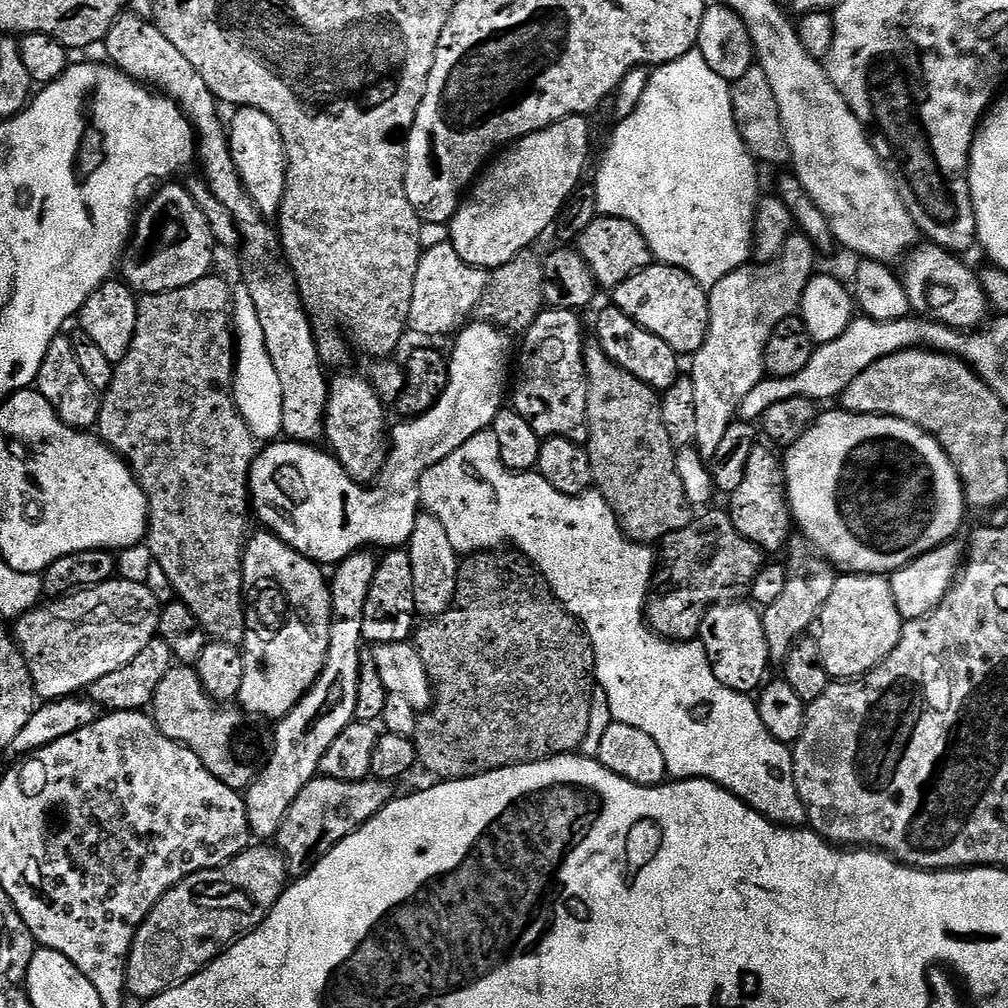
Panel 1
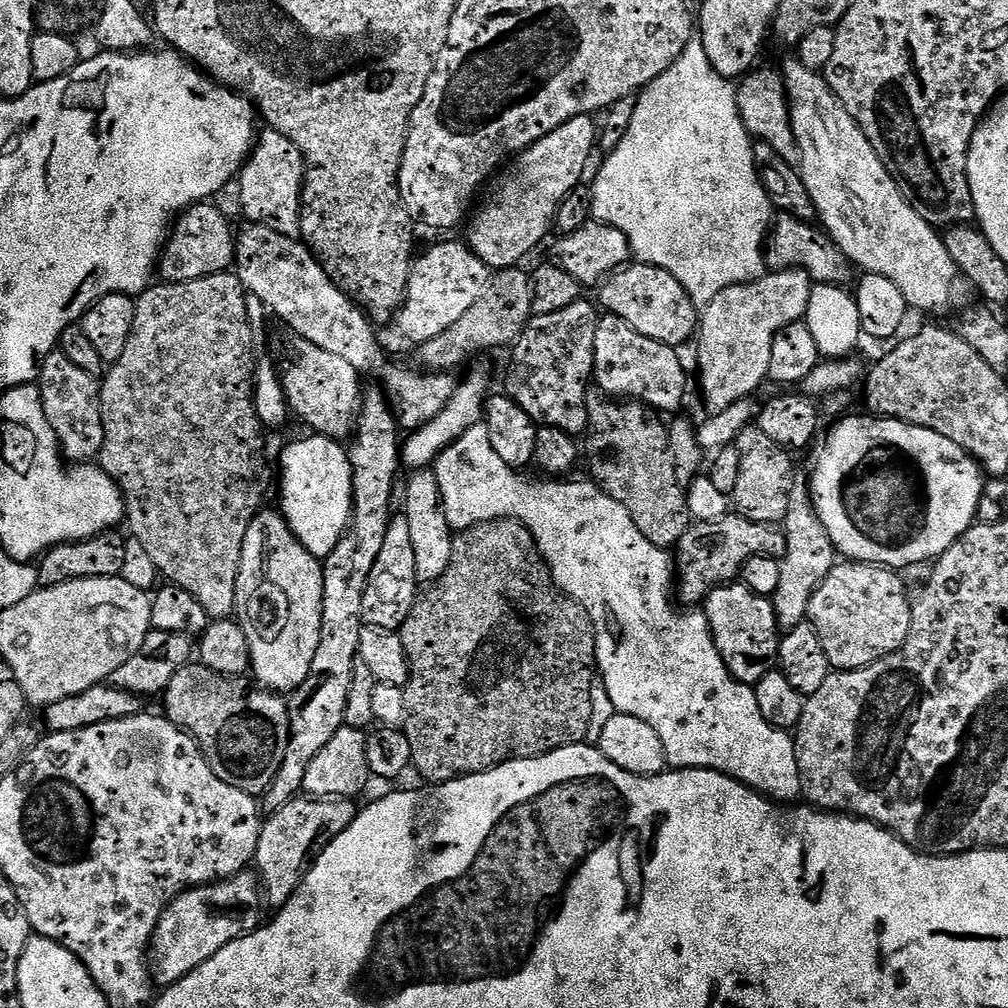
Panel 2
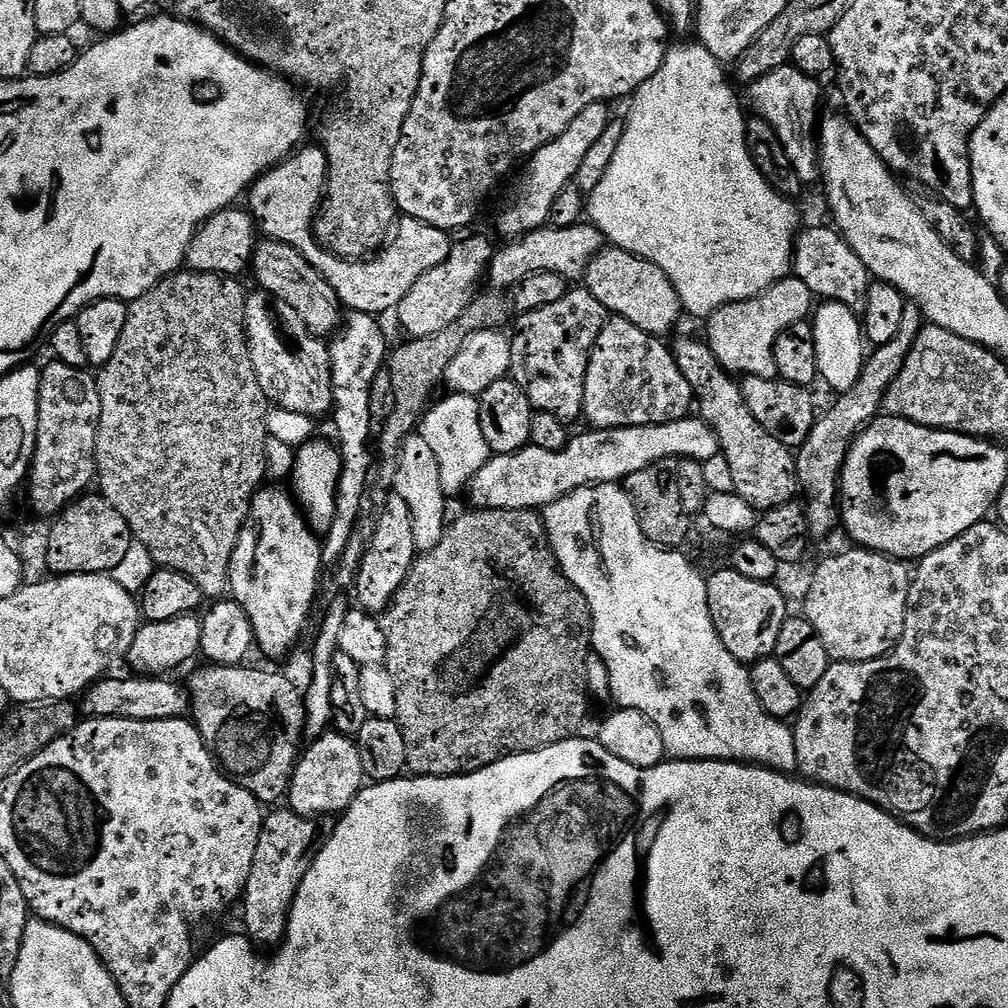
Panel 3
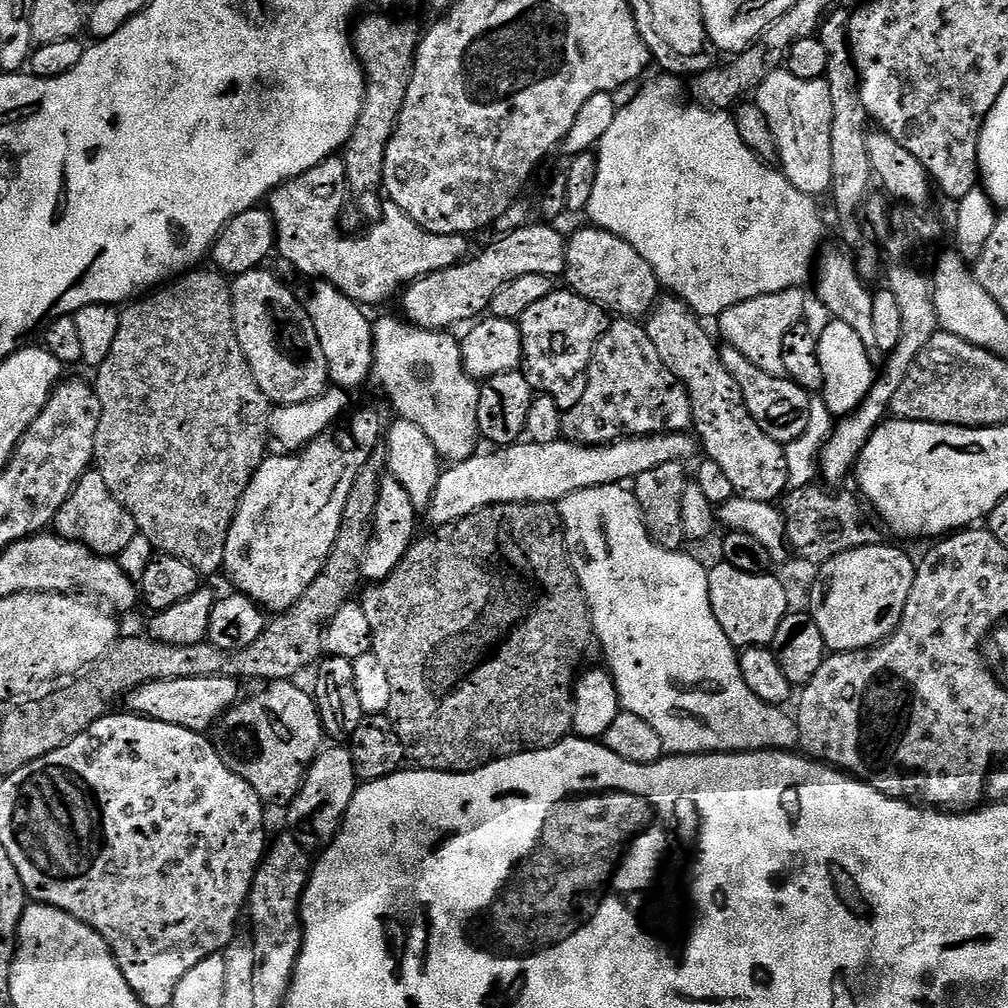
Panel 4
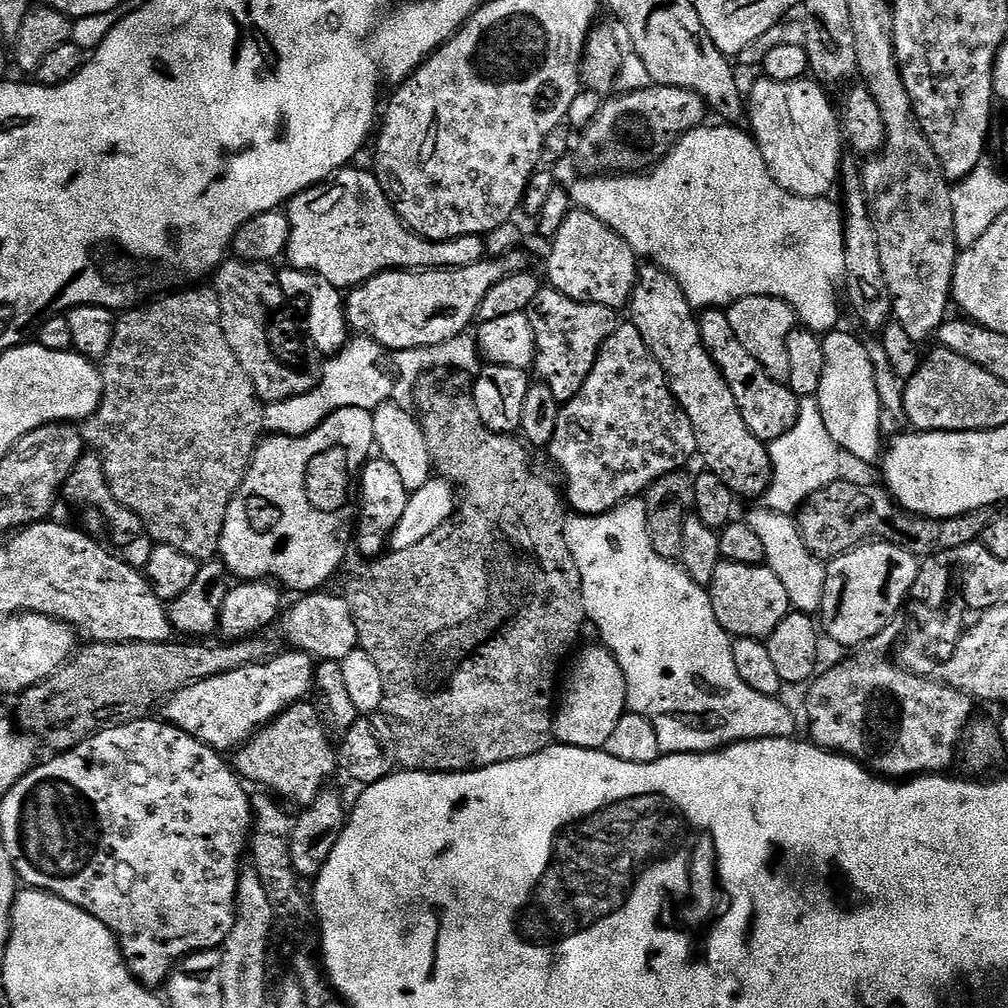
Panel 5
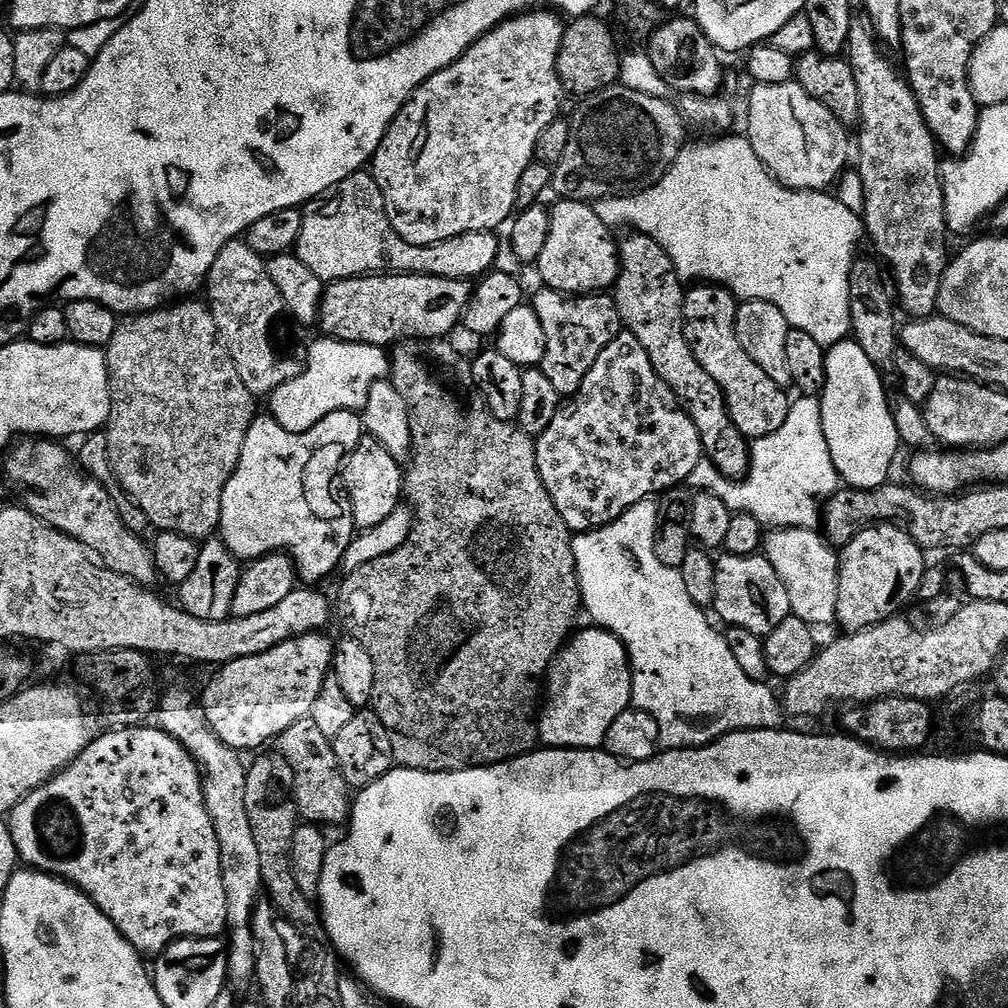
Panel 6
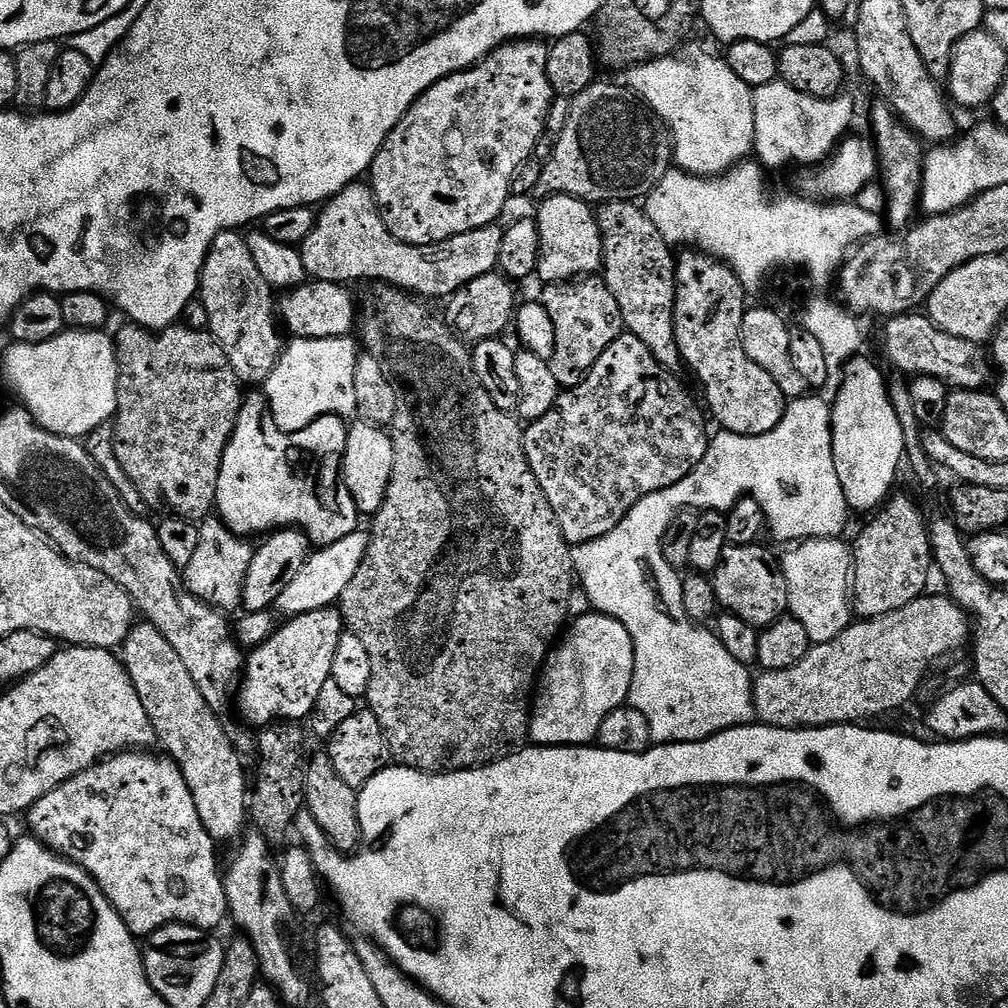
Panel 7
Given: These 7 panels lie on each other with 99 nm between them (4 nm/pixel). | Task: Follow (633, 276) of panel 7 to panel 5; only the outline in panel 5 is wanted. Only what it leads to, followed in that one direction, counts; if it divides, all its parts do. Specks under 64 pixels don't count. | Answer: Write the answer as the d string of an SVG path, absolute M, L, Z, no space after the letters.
M648 262L639 269L636 289L630 301L630 323L642 334L642 342L654 354L668 379L674 398L682 406L690 426L694 426L696 451L704 459L703 467L718 474L738 498L763 497L772 481L772 459L768 444L758 439L742 419L742 410L730 394L726 378L706 350L700 333L700 321L690 306L682 286L666 270Z

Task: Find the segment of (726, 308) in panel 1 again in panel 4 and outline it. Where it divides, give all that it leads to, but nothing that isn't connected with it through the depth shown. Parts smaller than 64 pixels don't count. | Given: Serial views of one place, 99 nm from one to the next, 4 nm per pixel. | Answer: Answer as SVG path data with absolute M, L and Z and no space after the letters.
M791 288L778 294L766 294L762 298L750 298L750 302L738 302L738 306L730 306L730 310L718 317L720 332L724 335L723 343L738 350L738 354L746 354L746 358L750 358L750 362L754 362L758 370L766 370L766 374L784 376L782 342L786 339L790 326L805 319L804 307L807 306L808 300L804 294L804 288Z

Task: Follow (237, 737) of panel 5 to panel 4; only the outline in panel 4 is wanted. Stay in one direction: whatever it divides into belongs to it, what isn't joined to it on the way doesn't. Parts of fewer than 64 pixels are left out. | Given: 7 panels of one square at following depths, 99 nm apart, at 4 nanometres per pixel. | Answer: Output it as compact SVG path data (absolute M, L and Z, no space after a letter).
M231 676L170 678L158 682L146 682L126 698L127 711L131 715L141 716L147 720L170 722L170 726L182 726L186 730L204 734L241 699L240 688L242 688L241 681Z

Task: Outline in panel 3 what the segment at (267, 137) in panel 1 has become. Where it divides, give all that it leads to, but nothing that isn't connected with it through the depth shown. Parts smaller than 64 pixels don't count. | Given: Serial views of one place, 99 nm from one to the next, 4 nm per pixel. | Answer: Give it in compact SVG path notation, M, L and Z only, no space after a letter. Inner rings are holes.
M301 147L282 164L265 172L246 193L247 211L251 212L259 231L267 239L277 240L286 246L294 246L330 282L330 290L338 294L341 305L348 312L361 312L377 318L383 312L396 310L410 288L427 271L441 266L450 257L453 238L445 229L430 226L418 218L401 215L394 238L386 247L371 258L345 258L335 256L330 249L321 245L314 231L320 205L328 186L328 159L323 147ZM400 228L400 229L399 229ZM396 236L396 240L395 240Z

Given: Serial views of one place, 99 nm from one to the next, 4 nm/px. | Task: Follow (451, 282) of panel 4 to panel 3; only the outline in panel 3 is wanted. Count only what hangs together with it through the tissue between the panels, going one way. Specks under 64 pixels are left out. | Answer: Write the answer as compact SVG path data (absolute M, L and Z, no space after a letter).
M581 222L569 228L545 226L505 244L508 245L495 253L486 275L487 283L492 283L491 287L496 290L515 289L527 276L539 272L558 274L569 282L583 281L594 258L606 247L603 234L591 222Z

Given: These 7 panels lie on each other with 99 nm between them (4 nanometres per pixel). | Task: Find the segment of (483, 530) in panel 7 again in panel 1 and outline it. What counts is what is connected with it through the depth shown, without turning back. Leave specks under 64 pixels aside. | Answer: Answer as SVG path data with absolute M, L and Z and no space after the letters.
M489 550L469 555L461 563L452 605L441 616L419 625L414 632L414 643L422 658L422 666L426 666L434 697L431 708L416 721L416 758L421 769L424 767L430 775L436 776L432 778L440 782L465 780L471 776L480 776L484 772L510 768L514 764L536 764L540 760L572 754L579 749L586 737L586 730L589 729L591 694L596 670L594 646L584 632L584 625L564 609L558 597L552 593L550 585L544 581L544 575L532 565L528 557L520 555L519 551Z

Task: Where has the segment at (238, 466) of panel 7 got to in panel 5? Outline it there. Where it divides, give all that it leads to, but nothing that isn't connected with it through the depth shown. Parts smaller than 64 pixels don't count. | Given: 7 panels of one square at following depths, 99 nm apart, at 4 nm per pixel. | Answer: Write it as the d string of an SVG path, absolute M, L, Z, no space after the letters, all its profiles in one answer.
M367 408L332 412L304 436L272 434L261 439L246 478L226 510L226 522L222 526L218 556L229 573L240 582L271 578L285 589L293 588L296 594L323 589L324 583L343 566L348 548L350 552L354 540L354 500L348 497L348 487L351 484L353 487L354 474L364 467L375 448L374 418Z

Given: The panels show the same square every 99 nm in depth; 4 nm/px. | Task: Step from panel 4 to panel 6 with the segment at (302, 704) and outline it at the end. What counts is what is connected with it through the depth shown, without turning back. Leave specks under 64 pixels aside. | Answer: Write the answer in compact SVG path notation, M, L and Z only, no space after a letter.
M309 718L294 722L290 730L283 732L278 747L279 755L292 768L294 774L294 799L301 817L312 826L343 825L352 815L354 796L346 778L342 778L332 741L328 740L326 734L322 734L322 730L318 730L318 726L314 726L314 722Z

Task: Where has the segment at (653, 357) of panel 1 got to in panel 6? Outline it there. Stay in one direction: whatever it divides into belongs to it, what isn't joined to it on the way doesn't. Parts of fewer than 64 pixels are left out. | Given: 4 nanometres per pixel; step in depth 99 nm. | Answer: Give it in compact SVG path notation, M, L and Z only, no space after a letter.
M626 330L598 354L598 362L590 366L590 374L574 395L561 403L554 422L541 436L535 437L538 474L569 532L593 532L606 526L638 502L652 500L671 488L681 487L692 475L697 475L705 459L702 438L690 422L680 400L658 378L658 370L650 362L650 354L642 350L642 342Z

